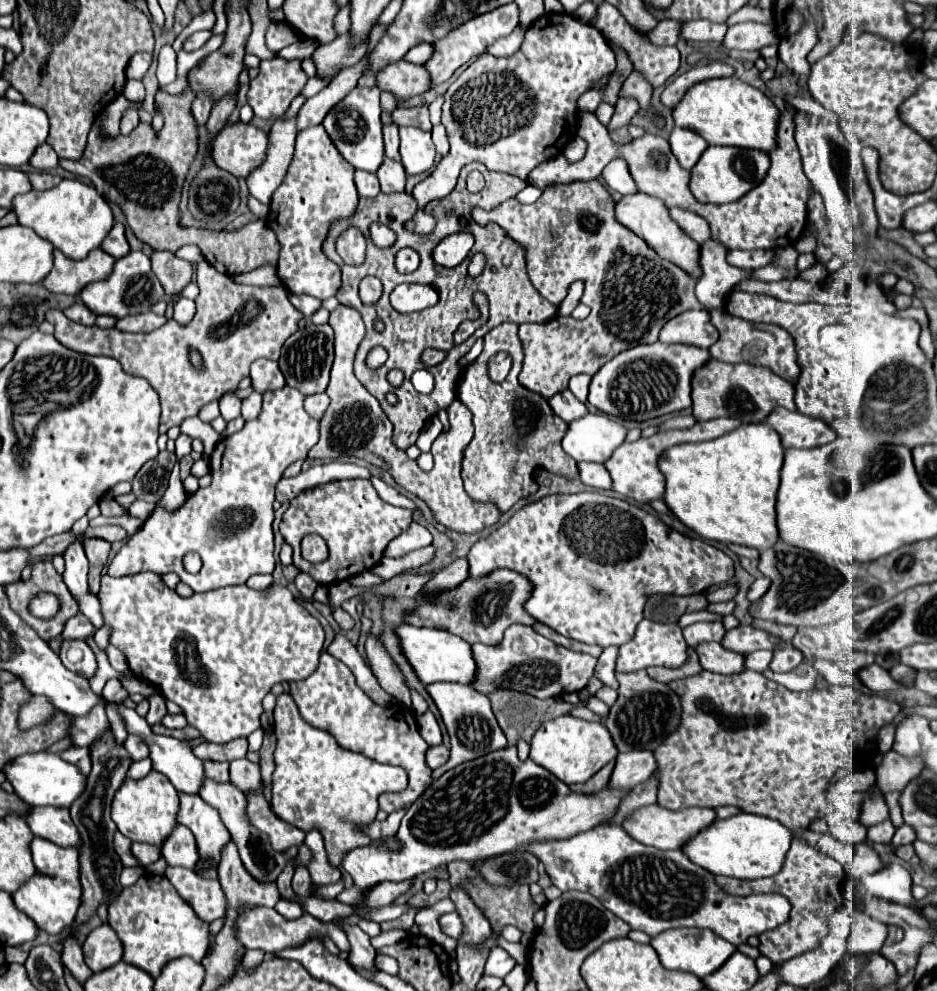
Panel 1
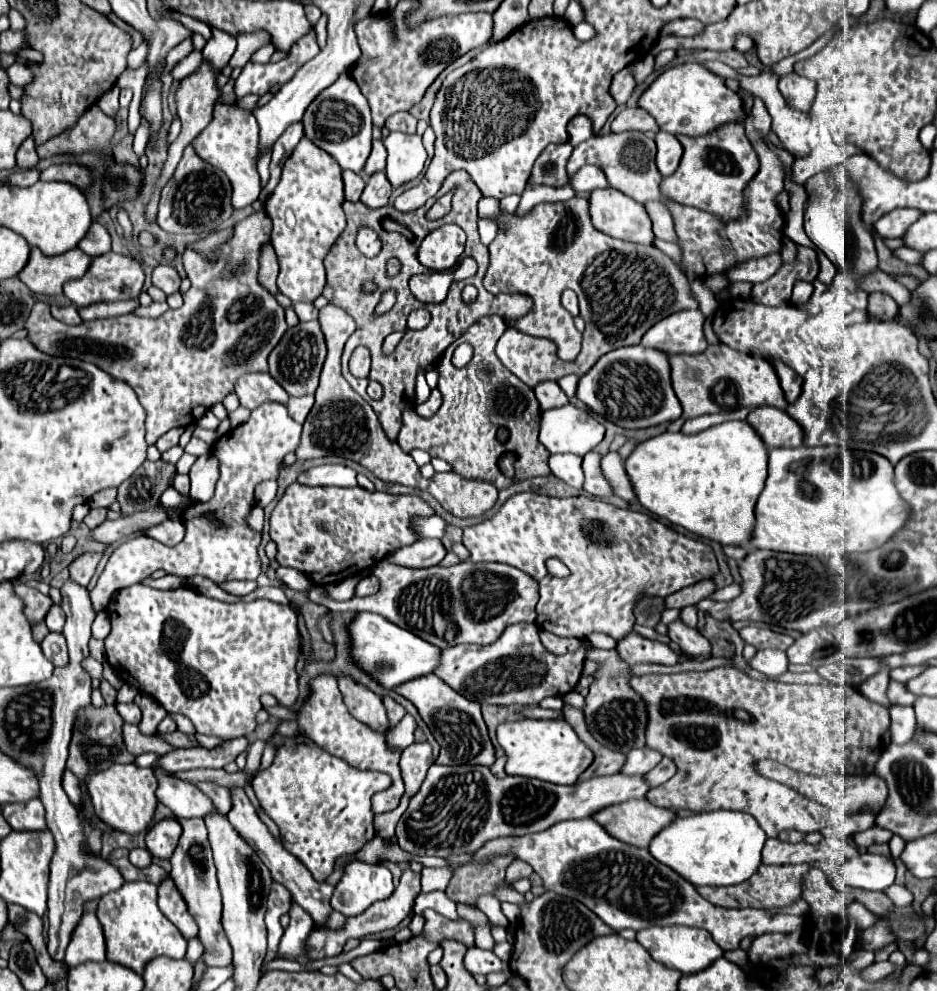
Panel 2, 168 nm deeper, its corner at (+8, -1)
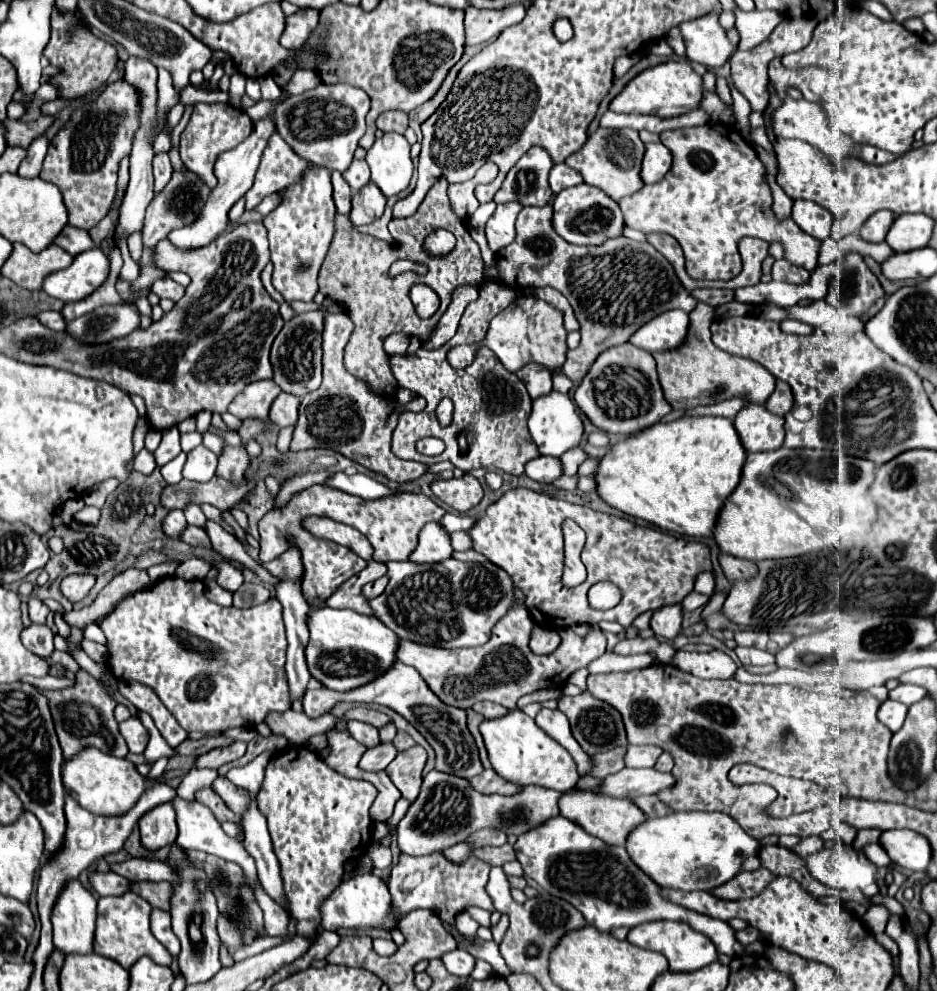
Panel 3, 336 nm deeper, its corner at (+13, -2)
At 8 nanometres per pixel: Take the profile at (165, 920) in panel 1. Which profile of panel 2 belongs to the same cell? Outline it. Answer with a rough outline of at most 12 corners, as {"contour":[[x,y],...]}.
{"contour":[[157,887],[101,897],[107,959],[143,973],[183,959],[187,941],[157,907]]}

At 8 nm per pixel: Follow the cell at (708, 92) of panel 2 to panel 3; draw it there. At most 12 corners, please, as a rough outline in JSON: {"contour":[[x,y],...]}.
{"contour":[[688,62],[648,68],[610,110],[676,118],[702,108]]}

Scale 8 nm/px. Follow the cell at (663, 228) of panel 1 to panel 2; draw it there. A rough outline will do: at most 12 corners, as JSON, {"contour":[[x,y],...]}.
{"contour":[[609,187],[587,201],[601,233],[641,245],[653,243],[641,203]]}

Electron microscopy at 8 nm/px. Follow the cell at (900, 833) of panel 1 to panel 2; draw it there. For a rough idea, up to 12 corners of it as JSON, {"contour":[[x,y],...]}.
{"contour":[[863,853],[841,865],[849,887],[883,891],[893,859]]}

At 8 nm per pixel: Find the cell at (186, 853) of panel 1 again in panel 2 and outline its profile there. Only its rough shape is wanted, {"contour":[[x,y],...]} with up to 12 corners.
{"contour":[[175,817],[155,823],[145,837],[153,857],[169,859],[181,837]]}

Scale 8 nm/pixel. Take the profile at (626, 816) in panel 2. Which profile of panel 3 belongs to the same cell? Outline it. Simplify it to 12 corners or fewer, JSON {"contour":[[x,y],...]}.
{"contour":[[570,790],[562,816],[624,846],[646,814],[632,800]]}

